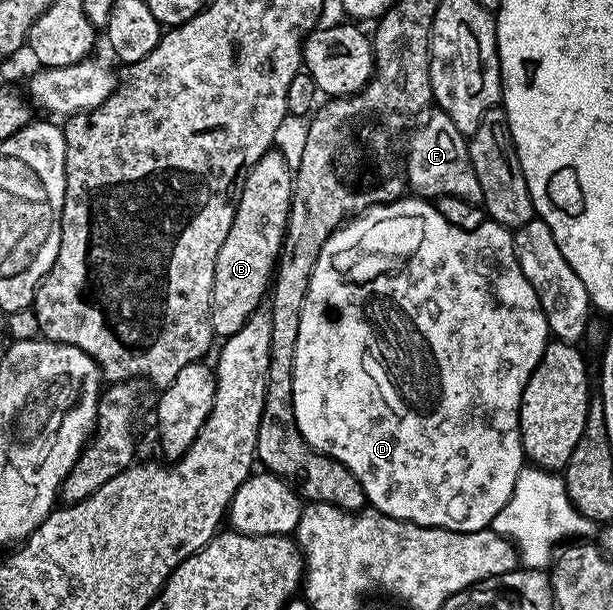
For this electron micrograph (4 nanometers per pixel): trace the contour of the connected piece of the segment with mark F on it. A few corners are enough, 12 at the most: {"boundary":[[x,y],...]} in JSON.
{"boundary":[[427,113],[406,146],[407,187],[481,203],[467,135]]}

